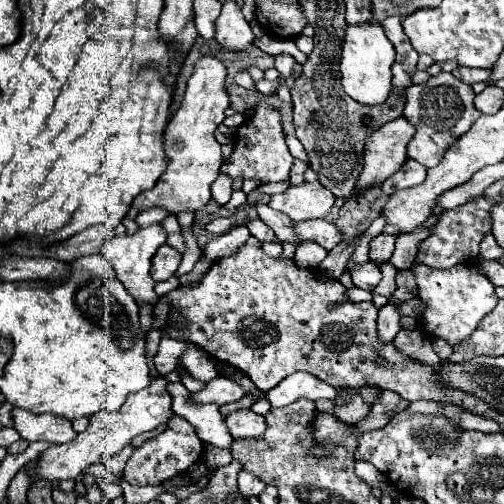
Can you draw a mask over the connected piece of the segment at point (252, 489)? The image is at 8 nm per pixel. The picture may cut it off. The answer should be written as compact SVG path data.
M245 470L239 472L239 492L245 498L247 496L259 496L263 492L263 488L265 488L265 484L257 476L253 476L251 472L245 472Z

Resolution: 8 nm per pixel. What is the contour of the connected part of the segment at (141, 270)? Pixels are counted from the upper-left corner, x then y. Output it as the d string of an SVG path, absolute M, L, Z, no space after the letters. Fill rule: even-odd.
M149 224L149 226L141 226L135 234L125 234L125 236L115 236L113 240L107 242L103 256L111 262L117 278L123 282L123 286L127 288L127 292L137 300L137 302L149 302L151 306L155 306L155 302L159 300L153 286L155 282L151 280L149 268L151 268L151 258L157 252L159 246L165 244L167 232L161 224Z

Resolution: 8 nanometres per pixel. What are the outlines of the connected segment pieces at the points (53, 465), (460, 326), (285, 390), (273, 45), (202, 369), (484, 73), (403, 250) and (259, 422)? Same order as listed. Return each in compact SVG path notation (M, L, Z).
M163 376L151 378L149 388L129 394L119 412L93 414L87 430L81 432L77 436L77 440L67 442L67 444L55 444L55 446L43 450L35 462L35 468L29 472L31 484L37 484L39 480L45 480L49 484L59 484L63 480L75 480L91 464L101 462L103 458L109 458L109 456L115 456L117 452L121 452L135 436L139 436L143 432L151 432L157 426L165 424L173 416L171 394L167 392L167 384L169 382Z
M415 262L411 270L415 270L417 296L425 302L421 326L431 338L443 338L449 346L457 346L463 342L463 338L469 338L477 330L481 318L499 302L495 286L479 270L477 264L459 264L447 270L439 270Z
M295 372L291 376L287 376L283 382L279 382L279 386L271 388L271 392L265 394L265 398L271 402L273 408L279 406L287 406L299 398L307 398L307 400L319 400L319 398L329 398L333 400L337 396L337 390L329 384L325 384L323 380L307 374L307 372Z
M261 36L261 38L257 38L253 44L255 44L257 48L261 48L263 52L273 54L273 56L277 56L277 54L291 54L299 64L303 64L303 62L307 60L307 54L303 54L303 52L295 46L293 40L275 40L275 38L271 38L271 36Z
M189 348L181 356L181 366L187 370L189 376L193 376L203 382L208 382L218 375L215 360L207 352L203 352L199 348Z
M459 66L459 70L453 70L453 76L467 82L467 84L475 84L475 82L483 81L486 83L491 75L491 69L467 68L467 66Z
M419 226L417 230L413 230L411 234L405 236L397 236L397 244L395 244L395 252L393 252L393 266L399 268L409 268L411 262L417 256L417 246L423 238L427 238L427 234L431 234L431 228L427 226Z
M249 408L233 412L231 416L225 418L225 422L233 438L257 438L267 430L265 418L251 412Z

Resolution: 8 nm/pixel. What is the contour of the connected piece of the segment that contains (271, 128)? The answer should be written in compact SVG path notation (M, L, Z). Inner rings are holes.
M259 102L255 108L255 116L245 120L235 134L235 150L231 162L223 164L223 172L233 178L259 178L263 182L281 182L289 178L289 170L293 166L293 156L287 150L285 134L281 130L281 116L267 102Z

